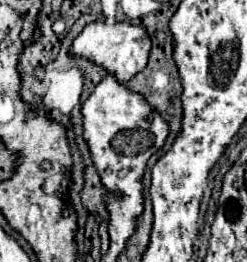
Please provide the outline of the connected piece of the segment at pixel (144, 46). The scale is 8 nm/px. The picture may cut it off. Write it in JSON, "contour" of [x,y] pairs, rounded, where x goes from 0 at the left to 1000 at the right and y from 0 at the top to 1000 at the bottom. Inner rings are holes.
{"contour":[[[385,80],[385,88],[360,88],[304,141],[279,202],[304,218],[360,225],[368,240],[385,240],[385,248],[417,256],[433,279],[449,279],[482,317],[514,317],[538,286],[555,286],[595,248],[603,187],[611,187],[611,156],[603,156],[603,134],[587,126],[579,103],[538,95],[522,80],[457,88],[457,95],[417,88],[417,80]]]}

